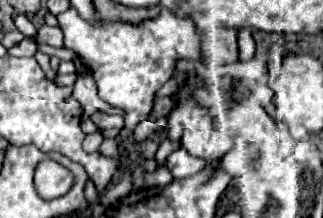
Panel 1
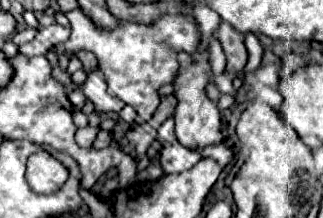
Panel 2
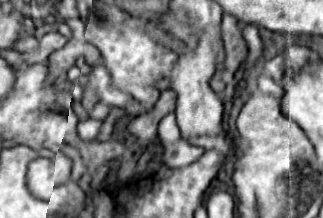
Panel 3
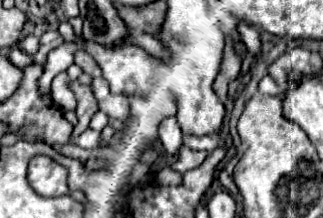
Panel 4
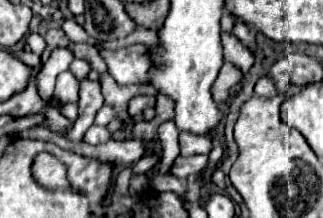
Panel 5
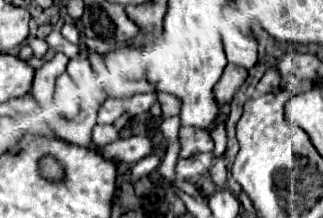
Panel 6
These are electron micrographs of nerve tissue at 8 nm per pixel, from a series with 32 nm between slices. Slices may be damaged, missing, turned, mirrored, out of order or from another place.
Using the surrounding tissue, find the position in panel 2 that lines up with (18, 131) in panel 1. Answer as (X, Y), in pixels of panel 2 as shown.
(9, 125)

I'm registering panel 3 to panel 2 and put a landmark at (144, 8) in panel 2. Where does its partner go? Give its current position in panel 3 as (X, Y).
(145, 1)

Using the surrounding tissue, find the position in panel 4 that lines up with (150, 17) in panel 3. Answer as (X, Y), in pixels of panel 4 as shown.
(146, 28)

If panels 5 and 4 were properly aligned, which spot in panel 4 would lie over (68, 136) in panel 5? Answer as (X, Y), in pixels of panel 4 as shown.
(65, 140)

